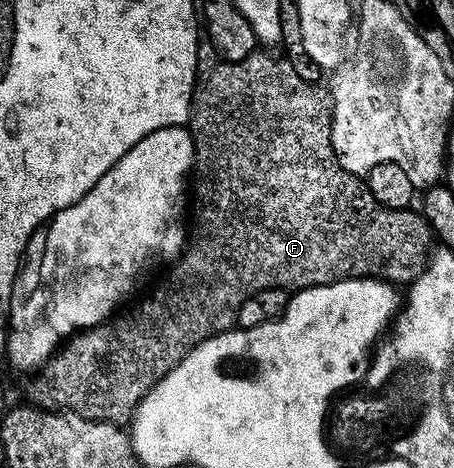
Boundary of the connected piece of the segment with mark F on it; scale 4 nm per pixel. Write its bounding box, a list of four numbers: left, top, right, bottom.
[24,49,434,425]

